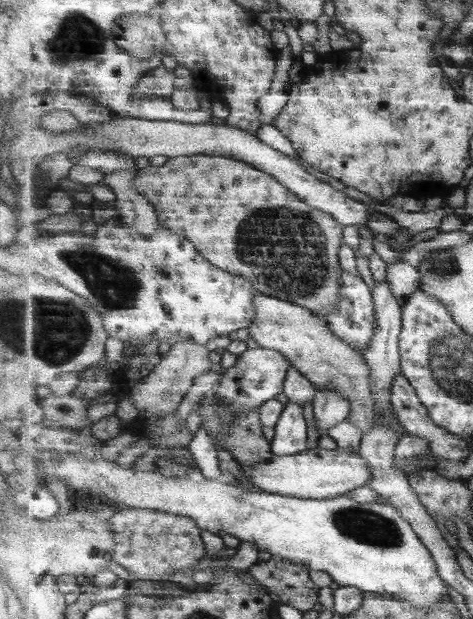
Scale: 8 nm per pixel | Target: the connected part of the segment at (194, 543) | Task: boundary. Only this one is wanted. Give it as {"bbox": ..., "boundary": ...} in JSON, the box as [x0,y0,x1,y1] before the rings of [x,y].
{"bbox":[111,507,208,582],"boundary":[[[128,507],[111,519],[118,542],[114,560],[136,579],[169,582],[171,576],[179,573],[189,574],[190,578],[195,566],[208,557],[205,532],[191,516]]]}

